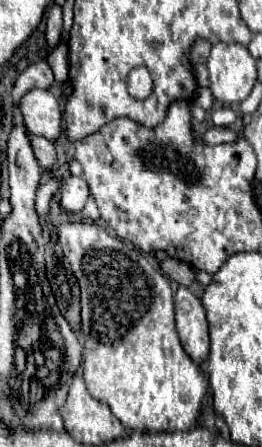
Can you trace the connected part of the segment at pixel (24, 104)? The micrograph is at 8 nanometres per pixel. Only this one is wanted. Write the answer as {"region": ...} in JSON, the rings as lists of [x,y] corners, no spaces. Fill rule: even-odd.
{"region":[[[30,89],[18,103],[24,125],[30,133],[40,135],[42,127],[60,127],[62,113],[56,97],[46,89]]]}

